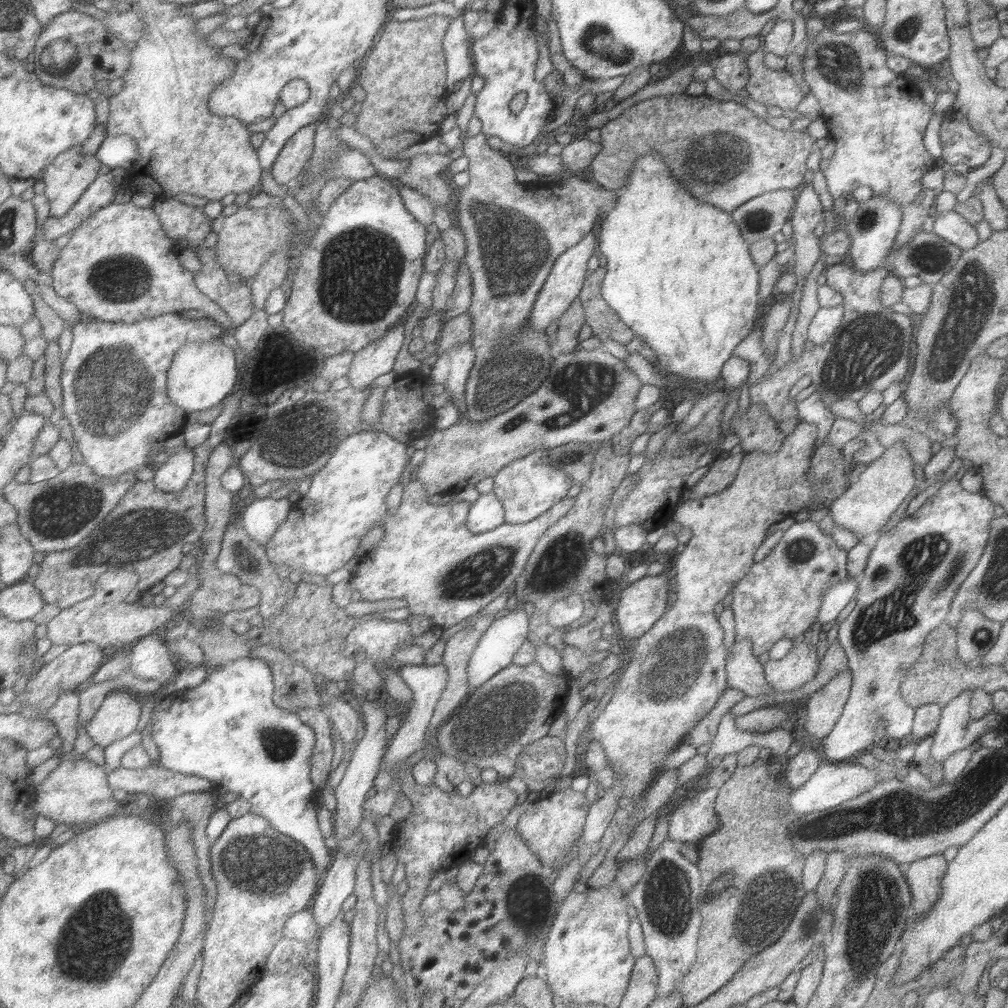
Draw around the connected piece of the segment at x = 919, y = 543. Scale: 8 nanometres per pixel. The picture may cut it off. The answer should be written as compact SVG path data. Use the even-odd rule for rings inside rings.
M951 480L945 482L933 496L929 496L917 512L899 520L889 532L879 534L869 554L867 566L857 580L853 612L839 624L837 642L845 650L847 668L853 674L853 684L839 720L835 722L833 730L819 742L827 762L847 762L853 756L867 752L873 744L875 726L879 720L885 724L887 738L899 738L901 744L911 740L915 708L903 700L899 688L901 680L921 656L925 638L945 622L955 592L981 560L989 540L993 508L995 504L987 496L981 496L981 492L967 492L961 488L959 480Z

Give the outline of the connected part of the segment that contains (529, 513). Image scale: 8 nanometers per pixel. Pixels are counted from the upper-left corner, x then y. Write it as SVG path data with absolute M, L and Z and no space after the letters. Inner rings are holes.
M543 448L539 452L531 452L515 464L509 464L495 476L495 494L503 500L507 510L507 524L529 524L543 516L547 510L555 508L561 500L567 500L569 490L575 486L575 480L567 474L565 468L557 468L551 464L549 450Z

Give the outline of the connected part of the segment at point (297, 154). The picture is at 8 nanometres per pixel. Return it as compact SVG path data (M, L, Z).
M321 122L309 124L301 132L297 132L289 144L283 148L279 160L275 162L275 168L271 170L273 178L281 186L293 184L293 180L303 172L307 162L311 162L315 148L317 148L317 130Z

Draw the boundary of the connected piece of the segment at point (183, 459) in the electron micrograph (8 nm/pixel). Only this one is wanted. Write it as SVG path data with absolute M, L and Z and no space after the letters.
M187 446L175 454L171 454L169 462L163 464L157 472L153 482L163 492L183 492L189 488L195 476L195 448L189 450Z

